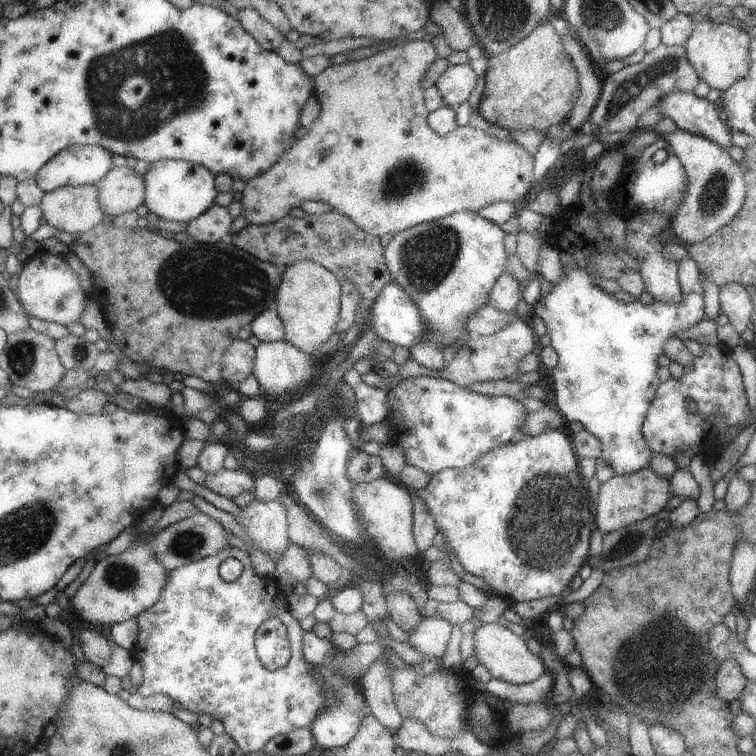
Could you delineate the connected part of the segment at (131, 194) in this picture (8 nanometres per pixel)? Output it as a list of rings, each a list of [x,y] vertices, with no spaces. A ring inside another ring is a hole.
[[[129,166],[115,168],[96,186],[100,190],[102,208],[109,217],[138,211],[147,204],[147,177]]]

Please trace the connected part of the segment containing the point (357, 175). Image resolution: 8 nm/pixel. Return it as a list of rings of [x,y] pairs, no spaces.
[[[412,40],[403,45],[392,46],[376,53],[370,58],[364,60],[346,61],[339,66],[332,65],[324,72],[316,77],[316,98],[322,105],[321,115],[311,127],[307,135],[299,139],[296,146],[292,146],[288,150],[283,160],[280,160],[276,167],[266,174],[256,176],[256,179],[247,182],[244,191],[244,198],[241,200],[243,204],[243,216],[247,218],[248,224],[270,225],[286,216],[294,208],[298,208],[308,201],[318,201],[330,204],[336,212],[344,216],[348,216],[354,220],[358,227],[366,230],[366,232],[374,234],[374,236],[382,237],[384,234],[398,235],[399,232],[406,231],[408,228],[415,227],[418,224],[432,222],[434,220],[443,219],[444,216],[456,213],[460,210],[472,210],[478,213],[482,208],[495,204],[496,202],[508,201],[519,204],[526,199],[531,193],[532,176],[534,176],[534,156],[530,156],[524,146],[516,144],[516,142],[499,139],[497,136],[491,136],[487,131],[472,128],[469,125],[464,127],[457,126],[450,134],[446,136],[438,136],[428,128],[426,124],[426,116],[429,115],[426,108],[427,100],[425,98],[425,89],[422,88],[422,78],[426,74],[426,70],[436,62],[437,53],[434,44],[426,40]]]

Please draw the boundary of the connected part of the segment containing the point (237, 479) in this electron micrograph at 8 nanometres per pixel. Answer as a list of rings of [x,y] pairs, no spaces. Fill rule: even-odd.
[[[223,468],[217,474],[208,474],[206,482],[208,482],[206,487],[228,499],[236,498],[246,491],[253,492],[253,494],[259,497],[257,480],[250,472],[246,472],[243,469],[227,470]]]

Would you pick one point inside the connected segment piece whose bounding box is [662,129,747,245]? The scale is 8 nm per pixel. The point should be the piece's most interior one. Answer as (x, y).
(716, 190)

